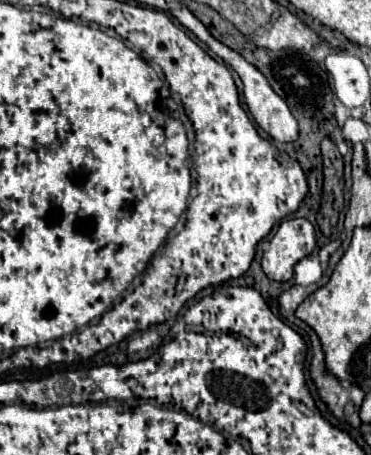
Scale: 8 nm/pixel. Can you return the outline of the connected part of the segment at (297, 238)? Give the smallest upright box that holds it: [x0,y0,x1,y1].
[262,219,316,281]

